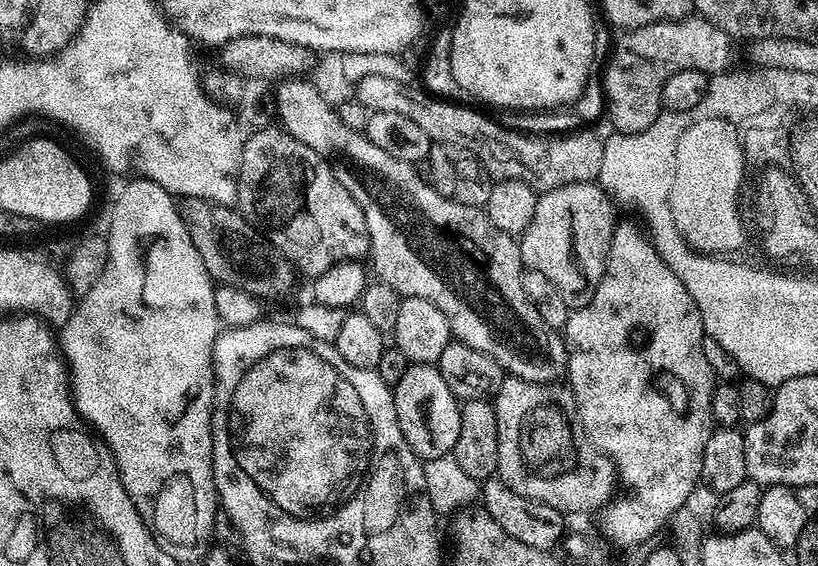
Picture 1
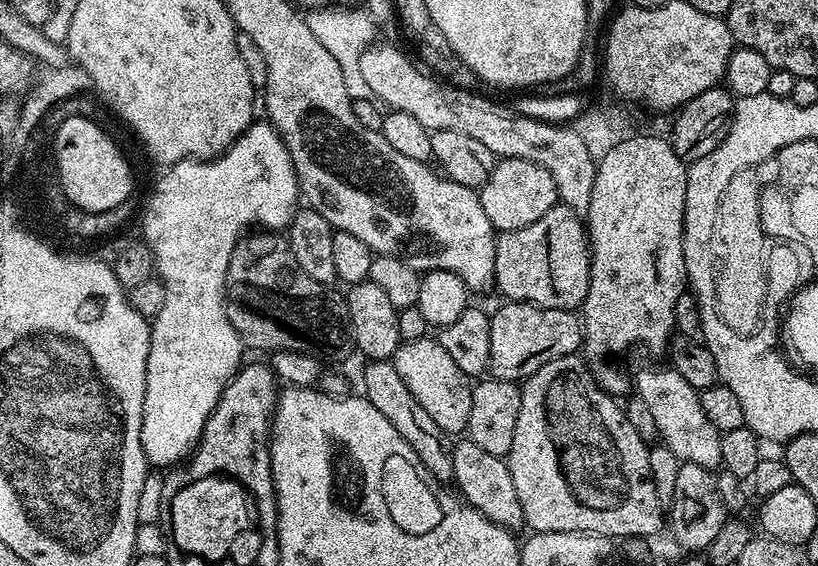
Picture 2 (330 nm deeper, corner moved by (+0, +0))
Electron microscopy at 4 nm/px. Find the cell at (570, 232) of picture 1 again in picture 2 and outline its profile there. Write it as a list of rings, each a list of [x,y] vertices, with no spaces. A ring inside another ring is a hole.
[[[558,202],[538,222],[496,237],[495,287],[509,301],[524,300],[543,308],[571,312],[583,305],[590,286],[590,241],[585,221],[575,208]]]

